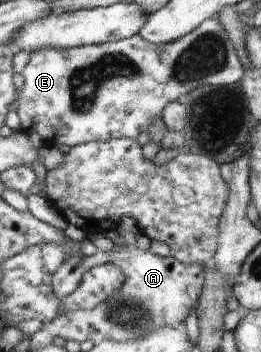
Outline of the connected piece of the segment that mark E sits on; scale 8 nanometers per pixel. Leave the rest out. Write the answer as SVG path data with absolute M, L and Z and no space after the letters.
M217 17L205 19L190 33L173 42L153 44L140 34L115 42L71 48L48 46L29 51L30 59L22 75L24 86L17 95L16 106L21 129L26 135L36 134L44 145L79 146L103 142L109 138L137 139L150 124L161 117L168 102L176 102L182 94L202 85L230 85L243 78L245 69L232 41Z

